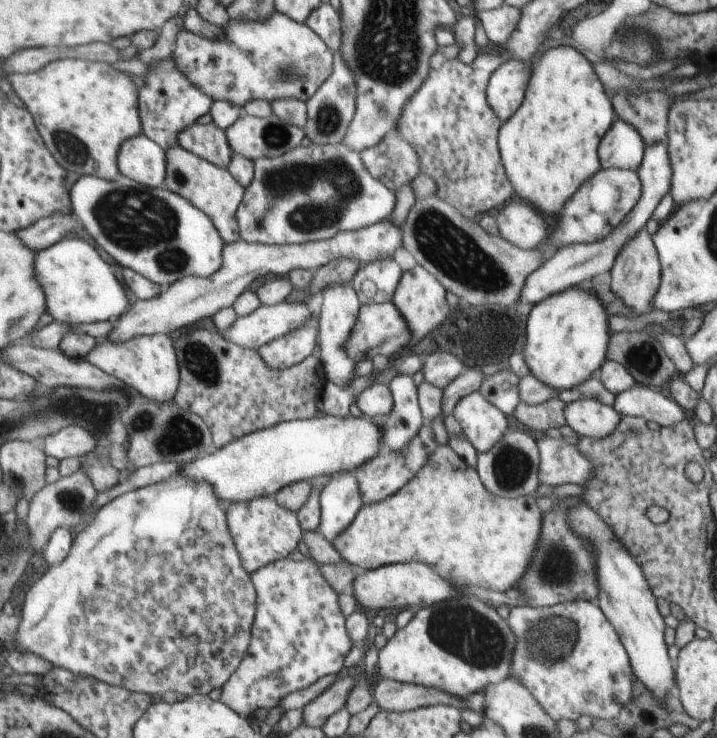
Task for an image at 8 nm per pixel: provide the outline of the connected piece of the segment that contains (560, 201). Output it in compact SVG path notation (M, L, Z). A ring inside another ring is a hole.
M559 45L550 48L532 66L522 104L502 123L497 143L503 167L514 187L514 195L518 194L523 200L528 200L536 210L552 220L577 188L601 169L598 147L602 137L613 126L614 109L591 59L576 46Z

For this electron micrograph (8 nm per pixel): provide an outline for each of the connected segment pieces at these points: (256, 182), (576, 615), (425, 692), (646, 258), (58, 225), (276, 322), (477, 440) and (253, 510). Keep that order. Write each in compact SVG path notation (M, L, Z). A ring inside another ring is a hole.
M343 143L309 146L298 145L296 148L285 152L282 156L274 158L259 158L253 162L253 177L251 183L243 194L242 202L236 211L236 220L239 226L239 236L249 243L260 243L263 245L297 245L310 243L312 241L323 241L333 238L342 231L357 231L366 227L380 223L388 219L396 206L396 195L385 184L373 178L368 169L363 165L360 153L351 151Z
M577 600L569 603L560 603L551 607L531 607L530 605L514 606L509 611L507 618L510 628L517 631L518 644L515 647L513 661L511 662L511 674L520 670L520 682L526 685L532 696L541 704L550 718L556 722L562 718L577 720L583 714L593 716L594 722L613 719L618 716L620 709L632 698L632 683L638 682L631 671L629 658L624 645L619 639L613 624L606 618L596 601ZM544 616L566 616L578 624L578 640L570 654L562 656L556 662L540 662L530 656L530 624L536 620L542 620Z
M380 679L374 686L374 698L379 710L411 711L422 707L454 707L461 710L483 712L487 702L485 692L478 691L469 697L451 698L444 691L437 691L424 685L411 685L394 679Z
M646 230L640 231L632 240L629 240L629 243L625 244L618 253L610 272L611 291L624 307L627 307L634 315L646 314L652 310L654 295L658 292L661 283L661 264L651 234L648 234Z
M74 212L70 215L52 215L34 223L32 227L19 230L18 239L31 251L41 251L61 240L62 236L70 230L78 230L84 239L90 239L90 235L83 228Z
M304 301L286 302L275 305L260 305L254 312L248 316L237 317L237 321L225 333L220 333L227 341L247 349L257 349L259 346L270 342L271 340L287 335L292 331L302 328L303 325L311 319L310 308Z
M479 390L462 397L452 413L478 453L490 450L508 430L506 415Z
M261 496L226 506L227 523L246 572L253 573L267 564L285 559L303 538L297 513L284 508L274 496Z

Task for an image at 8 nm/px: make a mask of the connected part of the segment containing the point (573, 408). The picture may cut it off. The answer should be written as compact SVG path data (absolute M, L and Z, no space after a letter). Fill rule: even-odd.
M580 399L568 403L564 409L565 424L580 437L603 439L614 432L621 414L613 406L594 399Z

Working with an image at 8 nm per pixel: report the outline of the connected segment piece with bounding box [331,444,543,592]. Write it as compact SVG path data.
M448 444L440 445L435 450L433 456L428 459L428 462L415 474L415 477L410 482L407 482L396 494L375 503L363 504L358 514L351 520L351 523L331 542L331 545L340 553L343 560L346 560L352 566L360 566L364 570L372 570L394 563L419 562L433 567L441 577L449 579L456 589L486 590L488 588L490 592L492 590L494 592L504 592L505 590L510 590L510 588L515 588L523 572L526 570L527 564L530 562L534 549L537 547L541 533L543 513L538 508L535 499L534 494L523 495L517 498L506 498L489 491L482 484L476 469L469 468L466 462L460 459Z

